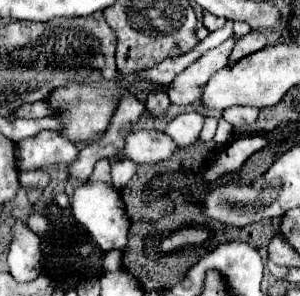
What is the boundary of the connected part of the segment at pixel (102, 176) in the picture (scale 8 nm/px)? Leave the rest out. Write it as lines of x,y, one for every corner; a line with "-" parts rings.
100,160
90,176
90,180
104,180
106,184
110,184
110,160

